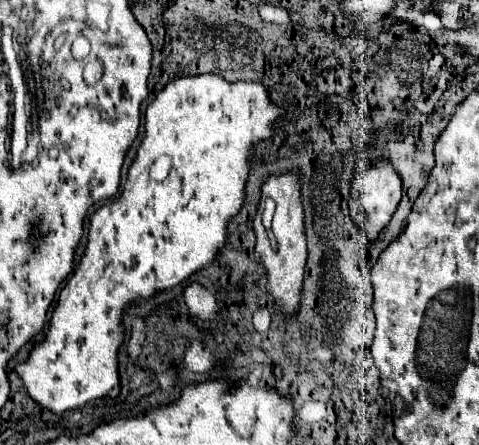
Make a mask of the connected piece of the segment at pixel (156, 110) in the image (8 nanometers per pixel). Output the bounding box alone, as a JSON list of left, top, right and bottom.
[18,74,282,414]

